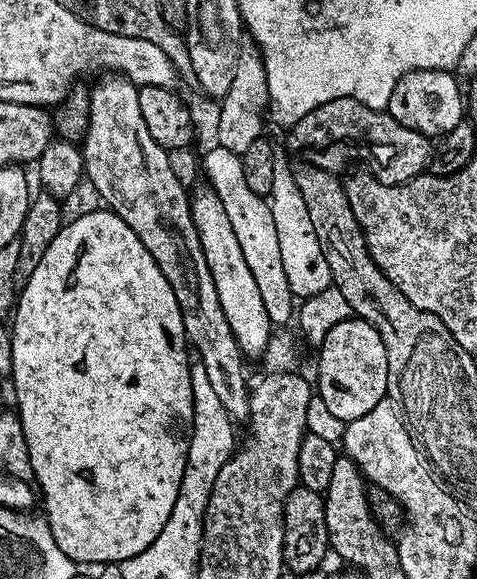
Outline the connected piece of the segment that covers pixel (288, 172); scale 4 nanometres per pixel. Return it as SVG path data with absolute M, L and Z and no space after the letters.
M278 151L274 155L274 187L270 204L274 215L274 228L278 230L278 248L282 254L282 268L286 271L286 283L290 283L293 298L303 299L318 295L318 291L333 288L330 266L322 253L318 238L310 223L306 202L292 174L293 166L288 163L289 154Z

